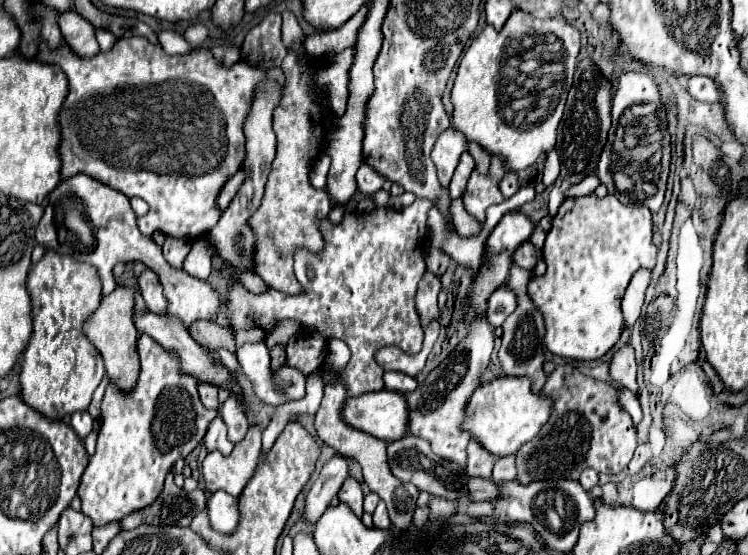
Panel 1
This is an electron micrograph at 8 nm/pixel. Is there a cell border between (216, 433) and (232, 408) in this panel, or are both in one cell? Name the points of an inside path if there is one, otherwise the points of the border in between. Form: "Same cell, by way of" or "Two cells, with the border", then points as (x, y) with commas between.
Two cells, with the border (219, 415), (221, 415), (223, 422), (225, 422), (226, 427), (228, 428), (229, 440), (233, 442), (234, 445)

